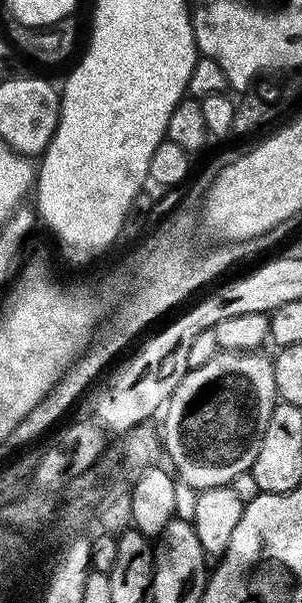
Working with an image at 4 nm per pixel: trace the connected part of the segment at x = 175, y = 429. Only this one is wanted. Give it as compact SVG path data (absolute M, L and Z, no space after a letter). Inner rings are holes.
M220 350L204 366L189 369L186 377L170 396L164 407L166 417L160 425L161 447L165 455L170 455L174 463L173 471L178 480L188 482L188 486L199 490L215 488L225 484L233 485L236 474L251 471L260 452L265 428L272 418L273 408L278 400L274 362L261 351L228 352Z

